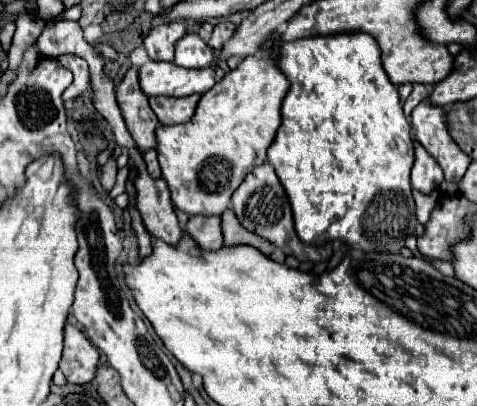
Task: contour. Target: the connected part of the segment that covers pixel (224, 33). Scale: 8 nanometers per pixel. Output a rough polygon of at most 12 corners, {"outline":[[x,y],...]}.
{"outline":[[222,20],[214,26],[210,48],[220,50],[234,34],[236,24]]}

